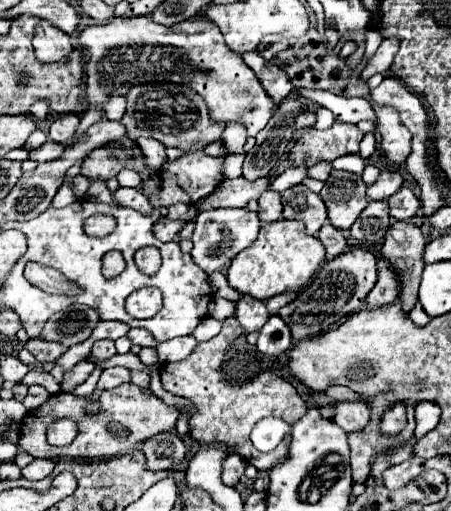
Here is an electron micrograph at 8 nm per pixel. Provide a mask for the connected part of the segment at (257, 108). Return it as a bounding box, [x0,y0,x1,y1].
[78,16,274,136]

